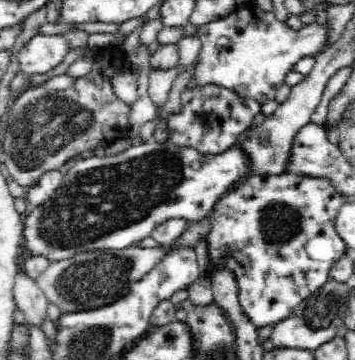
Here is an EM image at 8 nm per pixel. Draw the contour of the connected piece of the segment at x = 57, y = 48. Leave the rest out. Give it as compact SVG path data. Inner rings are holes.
M34 35L18 52L18 68L28 75L43 75L58 67L69 53L62 35Z

